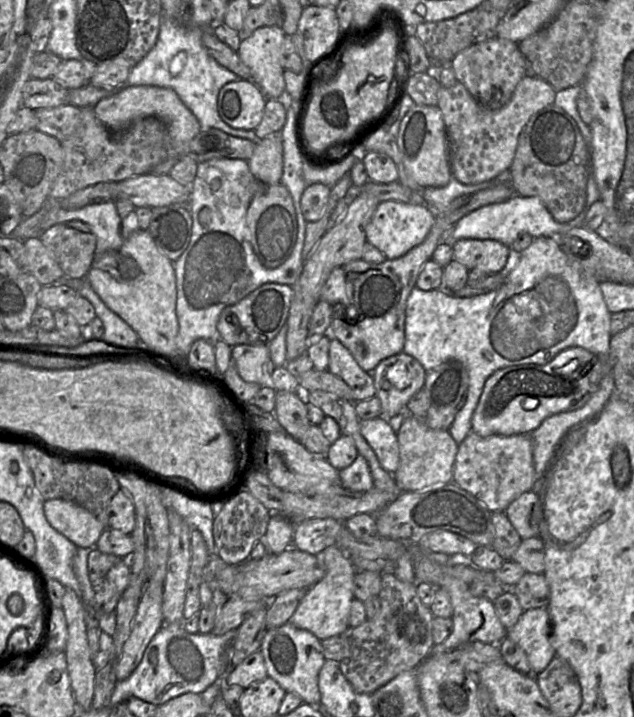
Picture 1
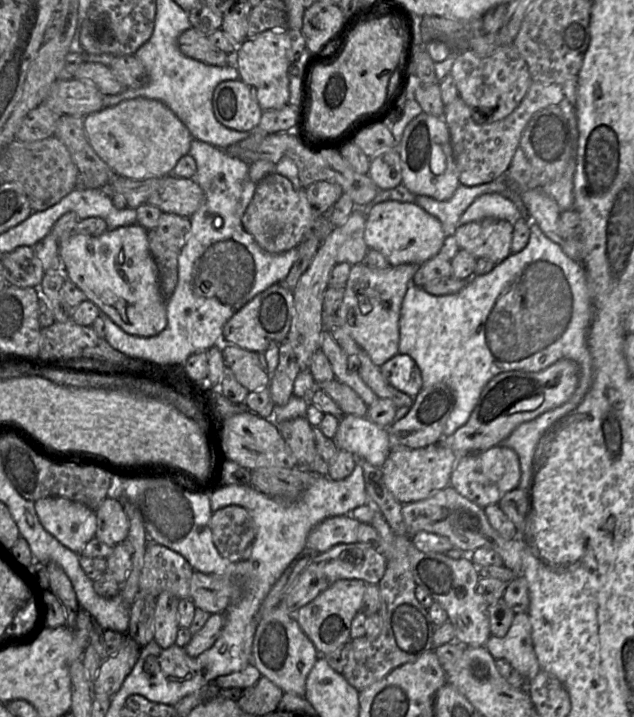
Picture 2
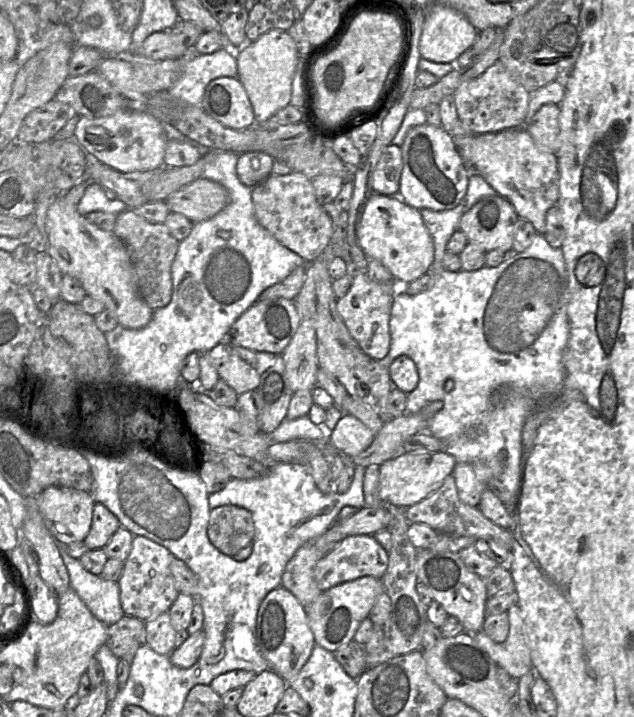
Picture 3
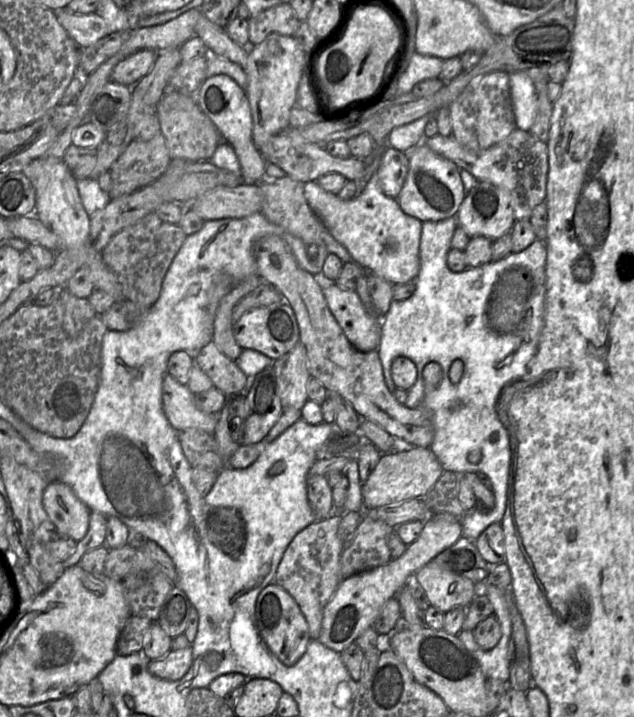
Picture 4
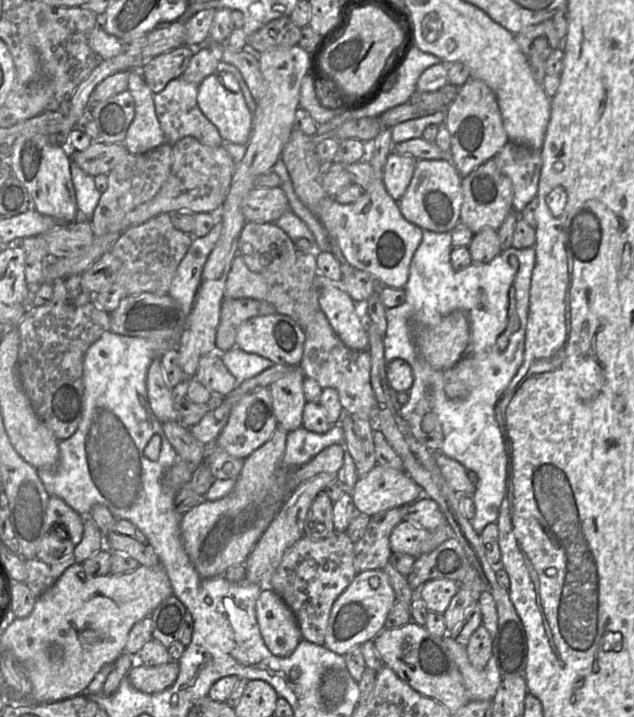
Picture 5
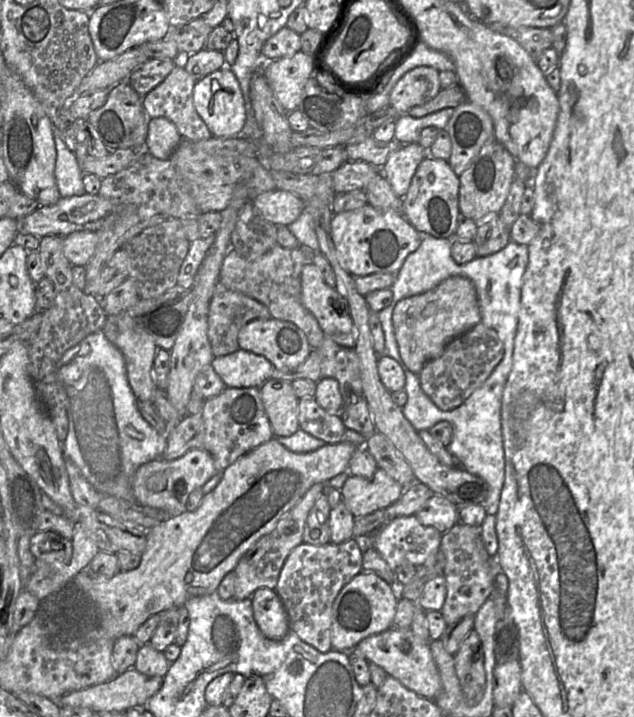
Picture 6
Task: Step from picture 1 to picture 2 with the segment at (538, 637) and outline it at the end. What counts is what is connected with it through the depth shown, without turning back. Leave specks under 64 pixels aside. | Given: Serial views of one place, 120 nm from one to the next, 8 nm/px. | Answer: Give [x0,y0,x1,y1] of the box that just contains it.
[485,614,541,684]

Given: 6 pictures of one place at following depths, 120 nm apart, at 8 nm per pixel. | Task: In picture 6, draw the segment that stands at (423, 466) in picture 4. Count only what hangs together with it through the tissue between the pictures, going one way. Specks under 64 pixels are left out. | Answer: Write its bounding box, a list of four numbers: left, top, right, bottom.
[340,468,404,518]

